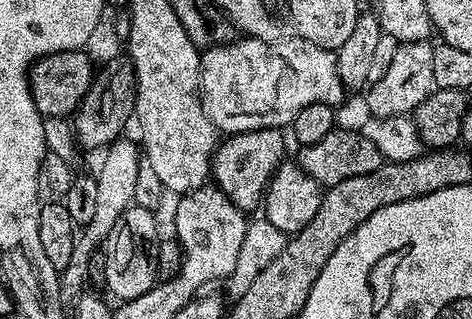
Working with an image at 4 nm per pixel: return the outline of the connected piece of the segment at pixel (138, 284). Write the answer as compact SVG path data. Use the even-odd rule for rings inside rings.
M135 203L116 219L116 227L106 237L106 289L119 302L134 300L140 291L150 290L158 281L158 221L149 208Z

